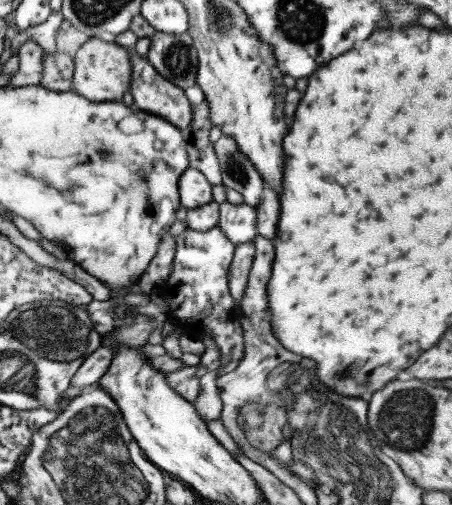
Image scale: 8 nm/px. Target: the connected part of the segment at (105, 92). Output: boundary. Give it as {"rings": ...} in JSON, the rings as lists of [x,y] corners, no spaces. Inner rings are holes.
{"rings":[[[89,38],[86,43],[79,46],[72,61],[71,91],[81,97],[92,102],[117,102],[129,90],[131,76],[128,54],[124,48],[119,47],[113,41],[105,42],[96,38]]]}

